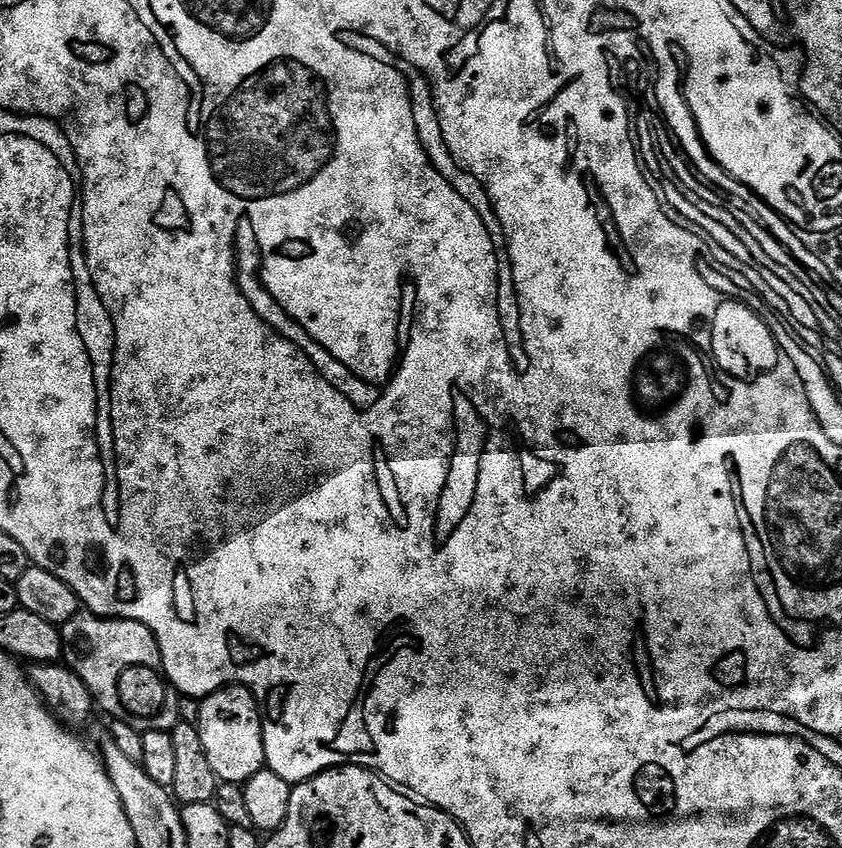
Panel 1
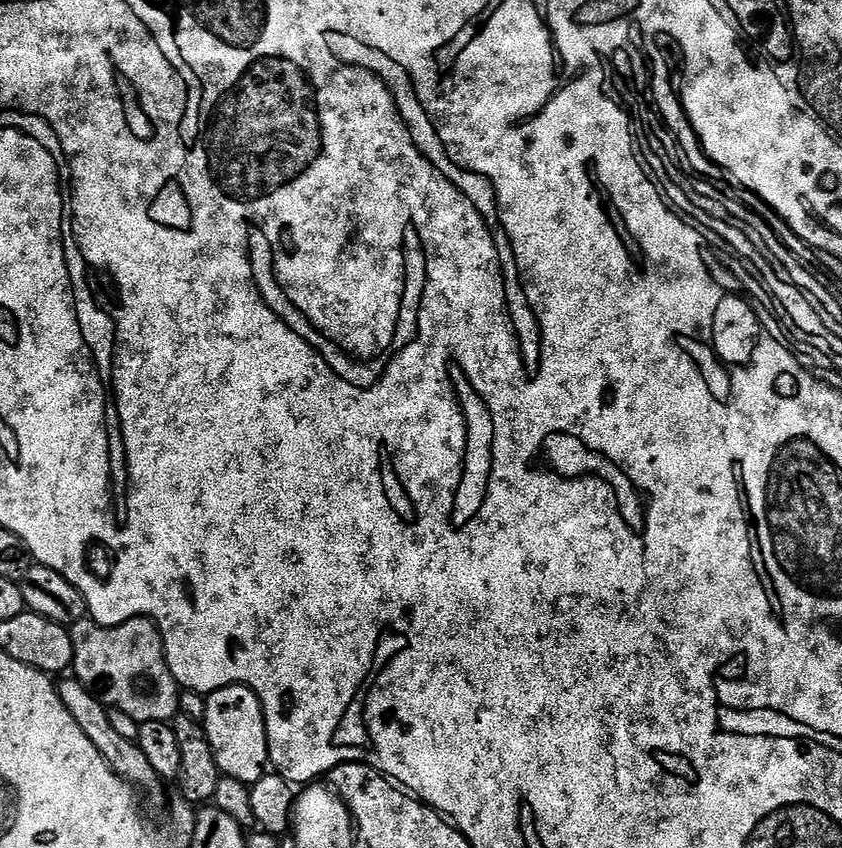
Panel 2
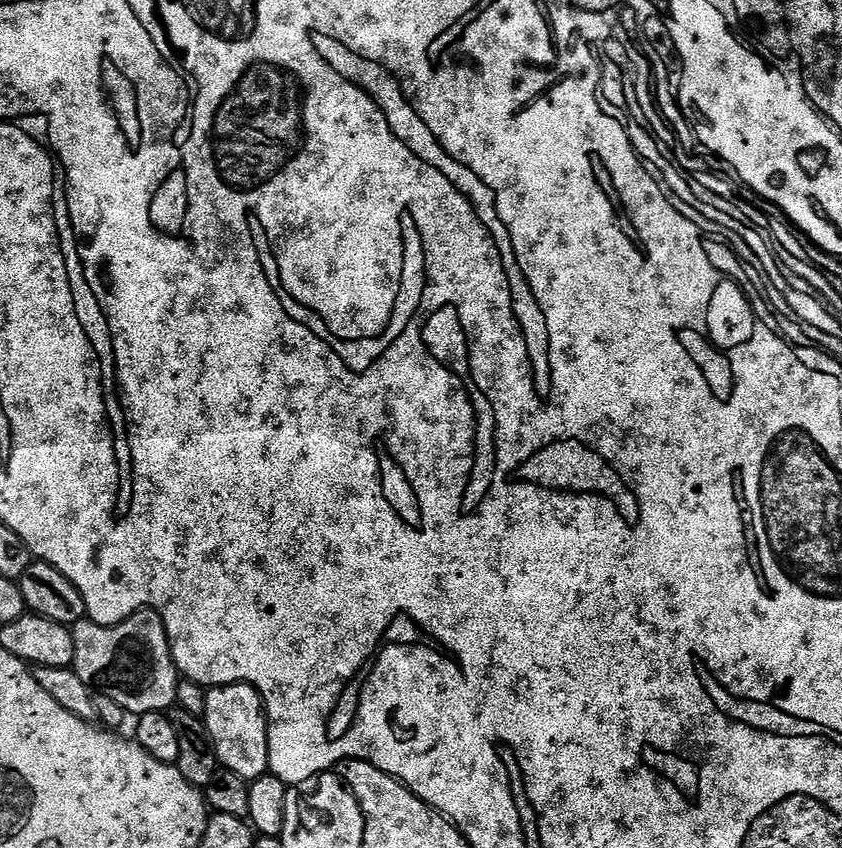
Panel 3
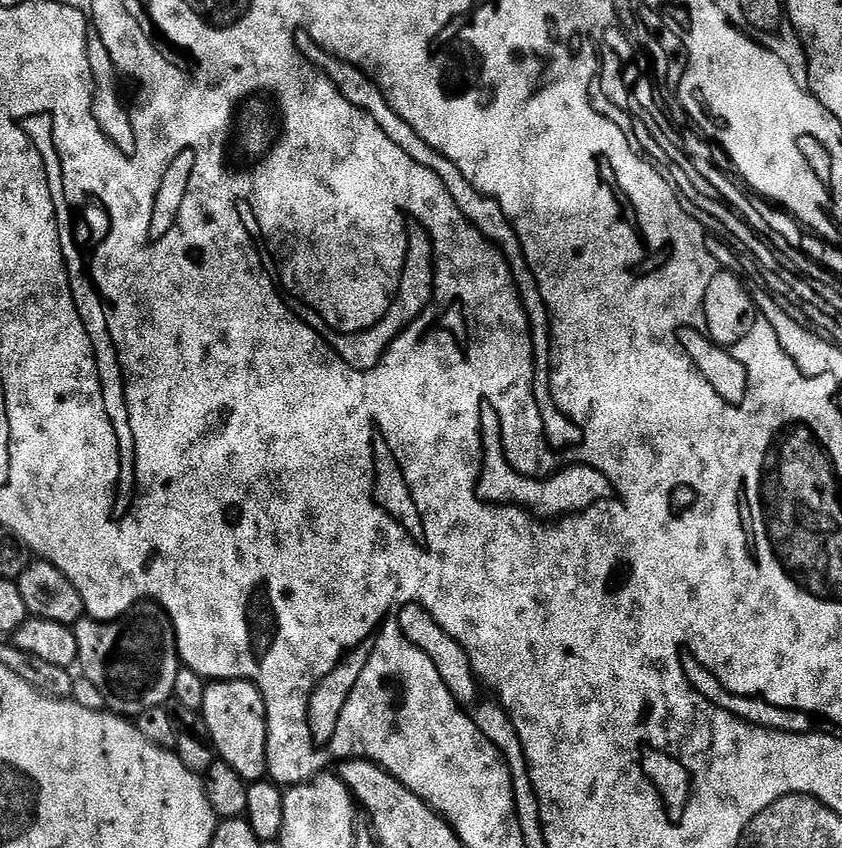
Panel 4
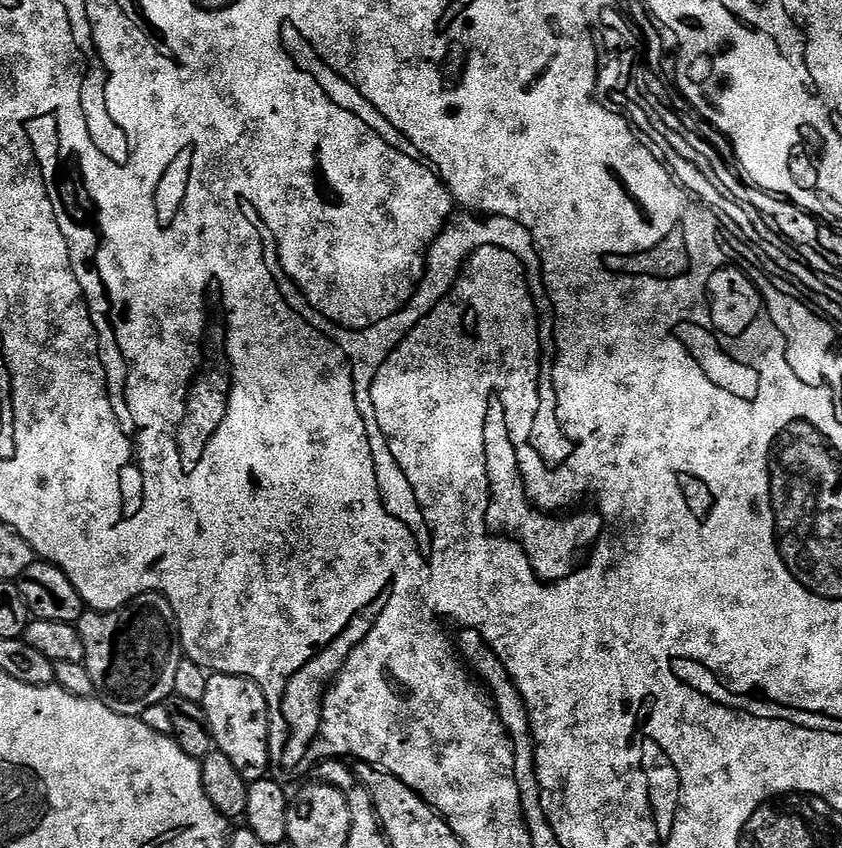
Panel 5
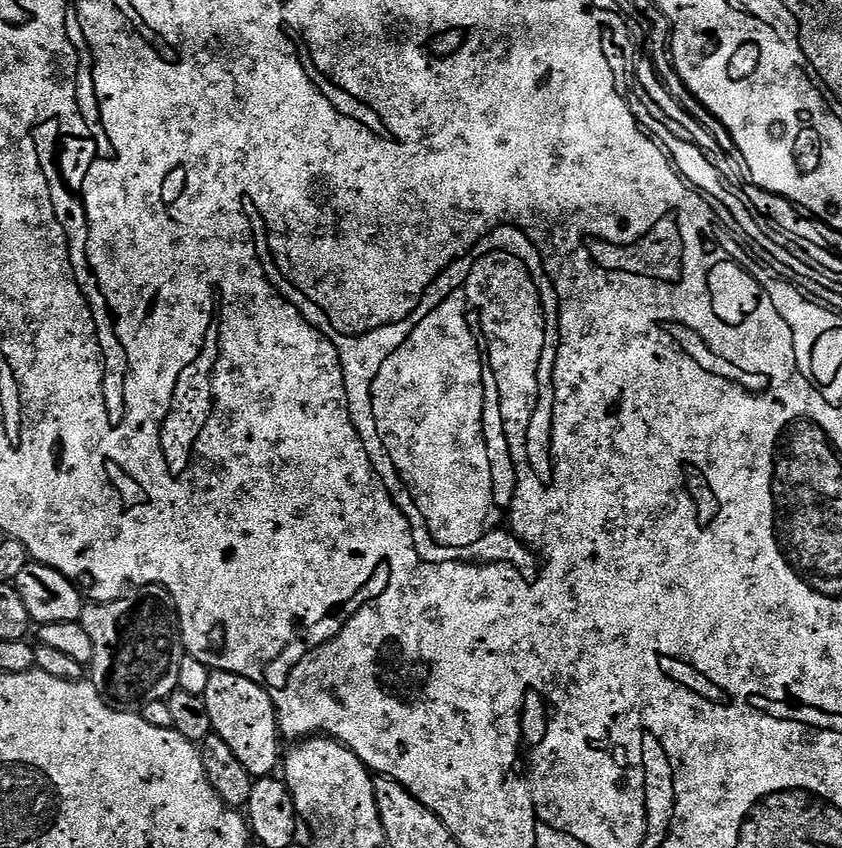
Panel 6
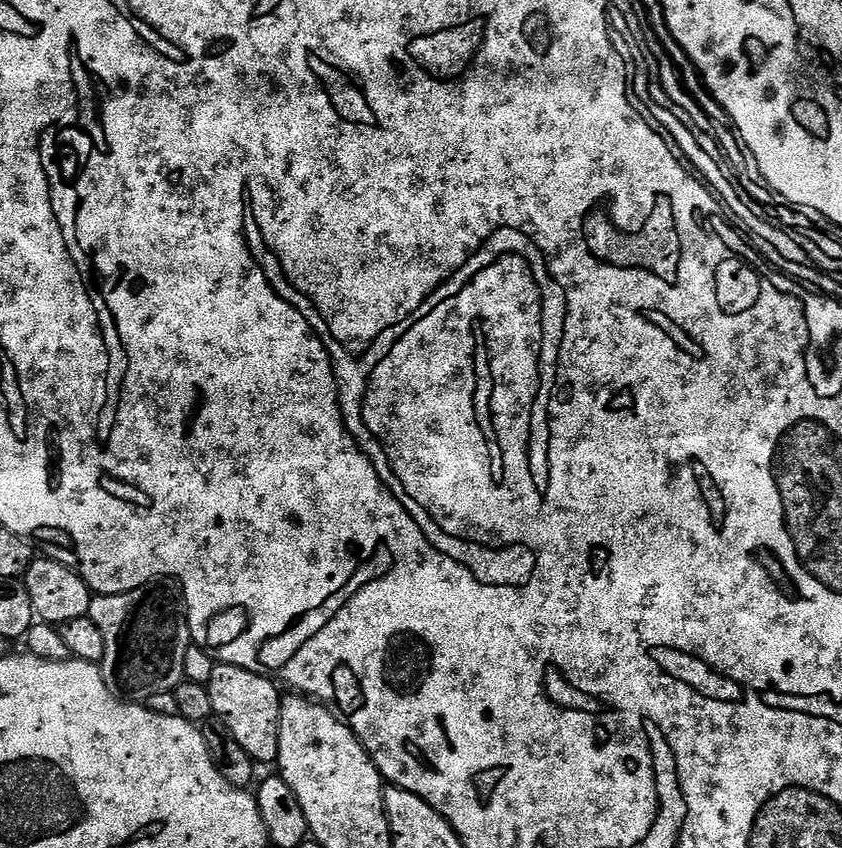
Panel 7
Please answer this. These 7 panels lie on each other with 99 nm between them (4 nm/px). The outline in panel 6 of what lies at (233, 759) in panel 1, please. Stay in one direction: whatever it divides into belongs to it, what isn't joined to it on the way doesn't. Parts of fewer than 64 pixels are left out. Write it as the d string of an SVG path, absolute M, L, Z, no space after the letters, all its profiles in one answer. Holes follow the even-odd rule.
M213 671L203 698L206 702L206 710L210 710L213 733L220 736L222 742L226 742L226 746L230 746L230 750L234 750L238 762L242 762L242 766L246 766L246 770L253 778L273 775L281 767L282 748L280 752L280 744L282 745L282 737L280 735L280 723L276 721L276 707L266 688L250 678L239 676L233 672Z

